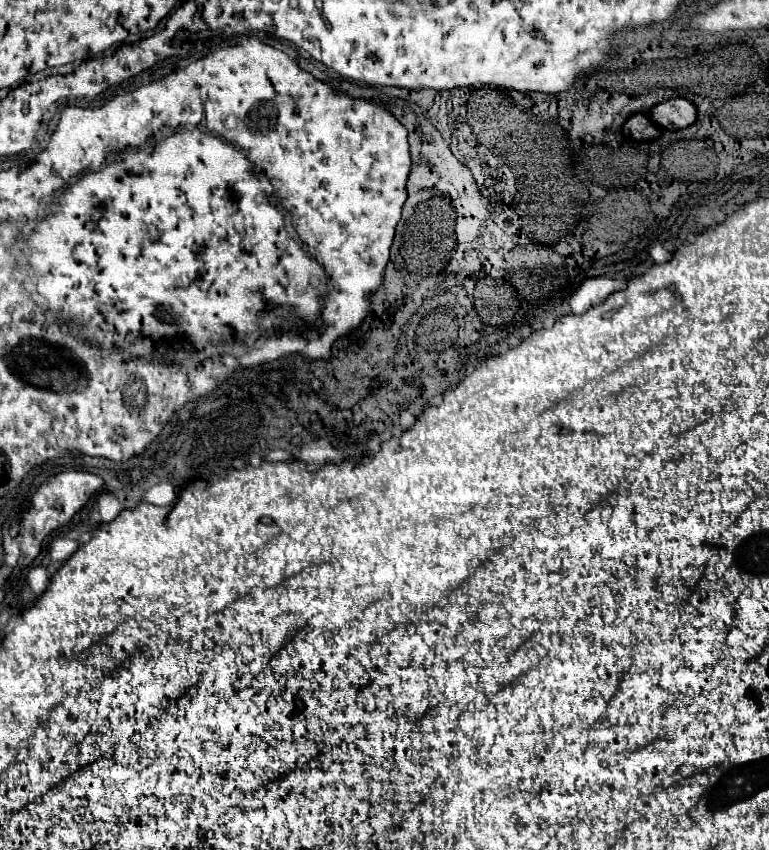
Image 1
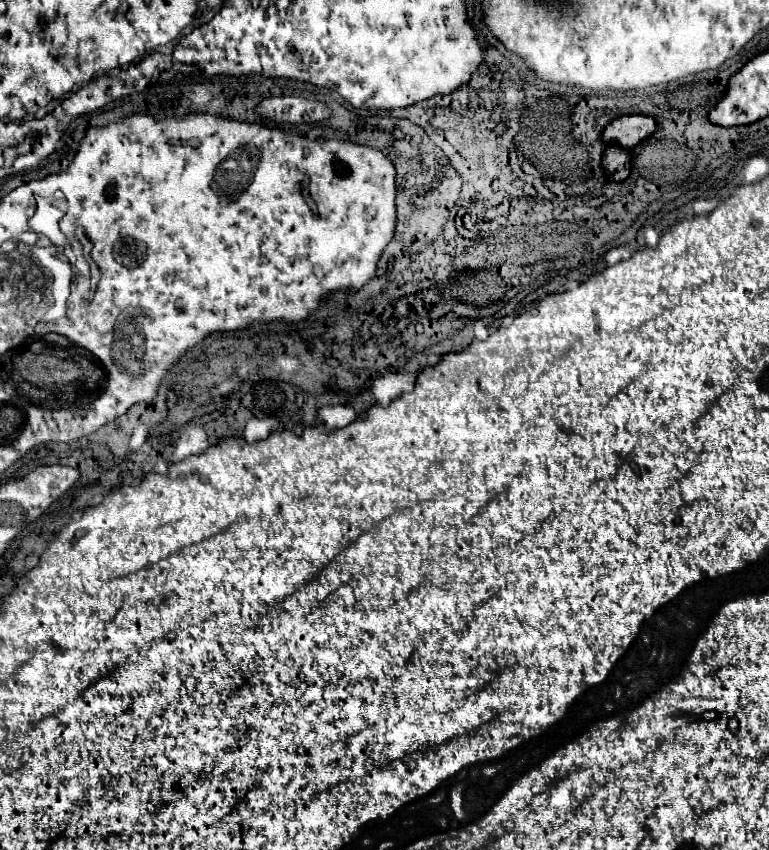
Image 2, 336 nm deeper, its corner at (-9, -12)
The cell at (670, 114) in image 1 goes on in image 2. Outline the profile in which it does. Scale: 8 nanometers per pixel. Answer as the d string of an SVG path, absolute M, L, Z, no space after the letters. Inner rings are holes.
M624 115L614 119L602 133L606 143L618 143L626 149L642 143L658 131L658 121L648 115Z

